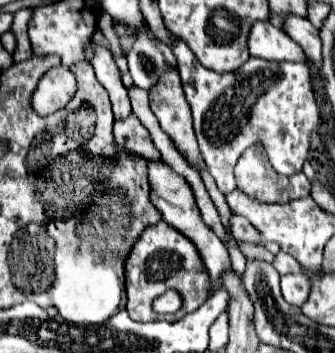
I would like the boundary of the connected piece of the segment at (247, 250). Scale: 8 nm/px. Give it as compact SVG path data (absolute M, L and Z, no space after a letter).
M239 242L243 254L247 256L247 259L259 259L266 262L273 262L275 256L271 252L267 251L263 246L256 246L248 242Z

